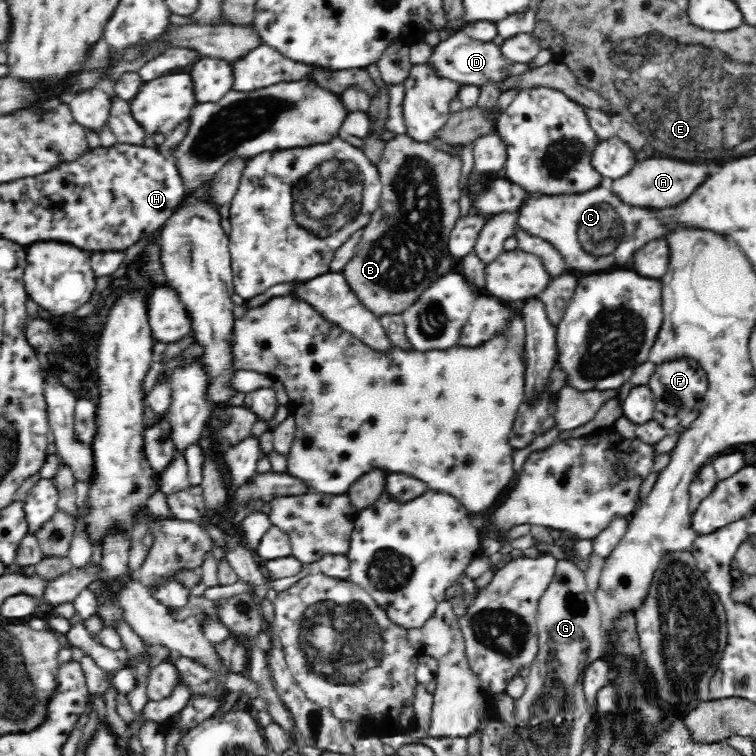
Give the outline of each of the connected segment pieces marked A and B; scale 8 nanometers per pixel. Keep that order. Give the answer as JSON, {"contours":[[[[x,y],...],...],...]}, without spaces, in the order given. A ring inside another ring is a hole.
{"contours":[[[[650,158],[650,160],[644,160],[640,164],[636,164],[630,174],[626,174],[618,180],[611,180],[607,185],[611,193],[624,204],[640,208],[651,206],[652,209],[662,209],[676,206],[676,204],[687,200],[694,193],[694,190],[698,189],[698,184],[702,182],[702,178],[706,178],[706,176],[708,176],[708,168],[700,166],[700,164],[686,164],[686,162],[676,162],[676,160],[666,160],[666,158]]],[[[405,133],[385,141],[382,159],[376,166],[381,175],[382,198],[355,246],[353,257],[345,264],[342,272],[356,297],[378,317],[382,314],[403,313],[418,301],[438,277],[452,272],[454,266],[458,266],[459,259],[449,249],[449,238],[461,218],[458,199],[462,192],[462,160],[460,156],[436,150],[429,143],[413,141]]]]}

